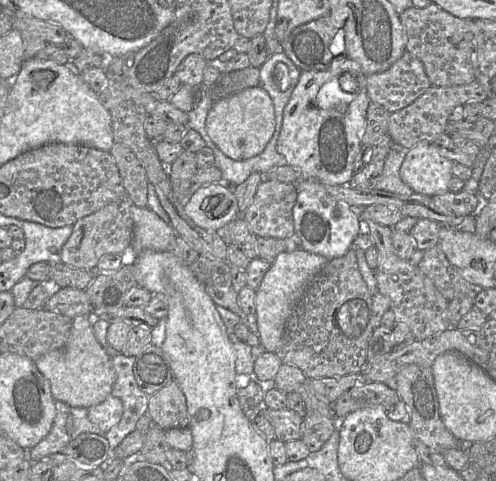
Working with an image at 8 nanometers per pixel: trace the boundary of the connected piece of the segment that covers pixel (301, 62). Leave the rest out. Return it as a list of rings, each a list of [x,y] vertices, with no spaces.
[[[330,16],[295,27],[282,42],[282,50],[301,71],[338,68],[348,58],[345,53],[333,55],[329,49],[337,33]]]

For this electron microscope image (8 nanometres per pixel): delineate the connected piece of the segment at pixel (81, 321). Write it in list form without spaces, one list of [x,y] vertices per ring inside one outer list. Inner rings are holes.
[[[74,317],[65,345],[41,356],[35,363],[40,373],[48,380],[54,400],[72,407],[90,408],[103,402],[111,394],[116,380],[112,359],[94,335],[92,317]]]

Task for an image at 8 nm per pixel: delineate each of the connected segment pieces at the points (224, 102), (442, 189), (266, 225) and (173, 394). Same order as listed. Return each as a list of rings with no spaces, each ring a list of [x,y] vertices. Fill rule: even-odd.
[[[261,86],[242,89],[214,102],[206,118],[206,131],[214,144],[233,160],[246,160],[263,152],[275,131],[271,97]]]
[[[419,142],[406,151],[400,177],[414,192],[433,197],[449,191],[452,163],[432,143]]]
[[[263,180],[241,216],[257,237],[289,238],[295,233],[293,208],[297,196],[293,183]]]
[[[175,380],[149,396],[146,414],[164,430],[189,427],[186,398]]]

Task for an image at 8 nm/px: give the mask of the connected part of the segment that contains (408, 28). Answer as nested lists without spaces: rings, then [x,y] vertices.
[[[430,3],[425,8],[407,8],[400,15],[405,35],[406,51],[418,58],[432,86],[449,87],[469,84],[476,81],[474,62],[474,20],[461,19]]]

